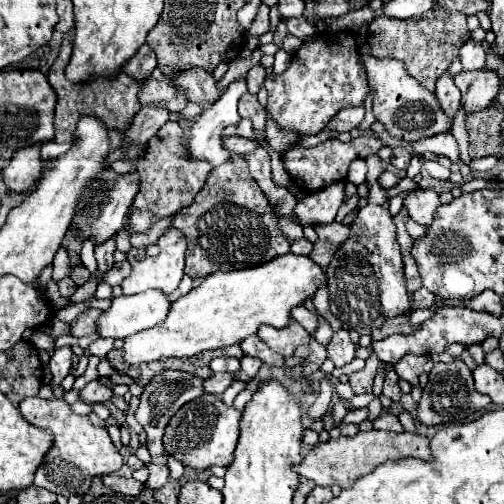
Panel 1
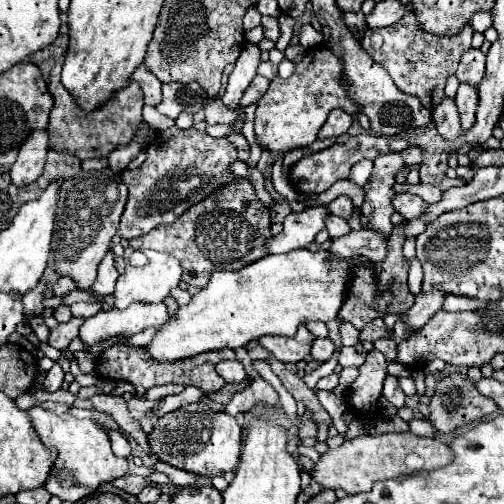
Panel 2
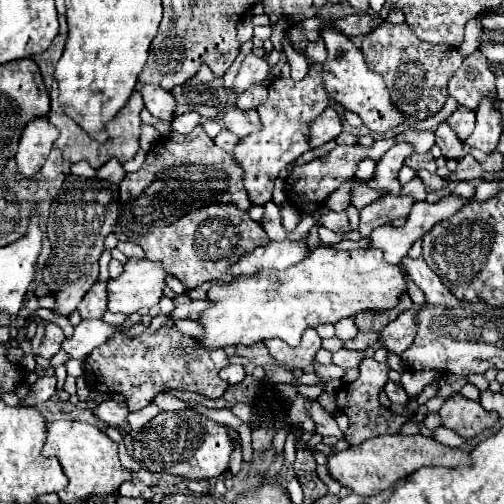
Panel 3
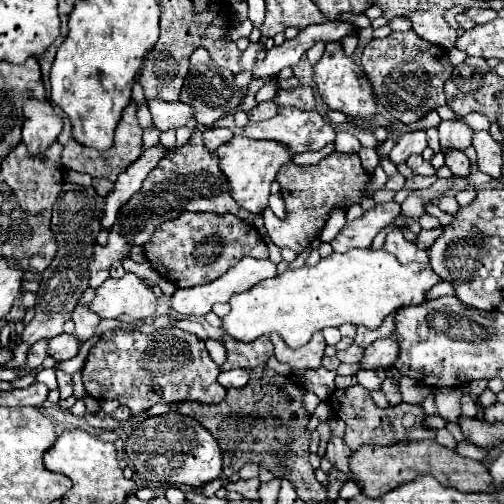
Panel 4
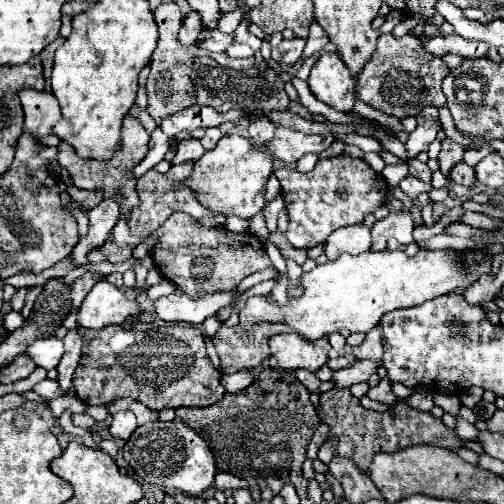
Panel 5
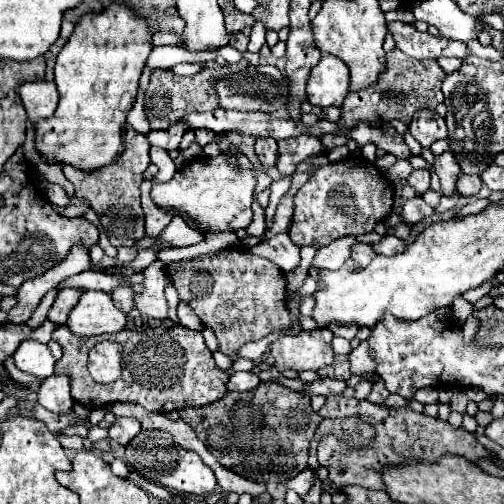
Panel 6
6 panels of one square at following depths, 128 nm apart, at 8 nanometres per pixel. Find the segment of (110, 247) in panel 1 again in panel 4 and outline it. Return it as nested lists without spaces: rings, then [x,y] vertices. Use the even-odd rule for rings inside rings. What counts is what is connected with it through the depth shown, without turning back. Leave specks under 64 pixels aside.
[[[76,306],[76,310],[72,312],[72,320],[76,324],[74,336],[76,336],[76,340],[80,340],[80,344],[84,344],[94,334],[96,326],[100,324],[100,318],[96,314],[92,314],[88,310],[88,306]]]

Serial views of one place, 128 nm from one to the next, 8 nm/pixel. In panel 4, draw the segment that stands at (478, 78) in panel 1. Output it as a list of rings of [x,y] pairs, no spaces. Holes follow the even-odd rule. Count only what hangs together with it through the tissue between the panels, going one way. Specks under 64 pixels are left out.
[[[454,120],[454,122],[442,122],[438,126],[440,130],[440,146],[442,146],[442,154],[448,152],[448,148],[456,148],[456,150],[466,150],[472,144],[472,128],[468,124],[464,124],[462,120]]]

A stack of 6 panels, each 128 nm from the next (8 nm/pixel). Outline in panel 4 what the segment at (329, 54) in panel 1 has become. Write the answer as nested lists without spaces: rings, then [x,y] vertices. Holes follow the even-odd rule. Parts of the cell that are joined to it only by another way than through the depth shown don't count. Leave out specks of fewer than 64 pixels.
[[[298,86],[294,90],[278,90],[274,102],[278,106],[296,106],[300,110],[314,110],[314,90],[310,86]],[[230,138],[226,144],[216,148],[214,154],[220,160],[220,170],[230,182],[234,200],[252,214],[260,214],[268,206],[270,184],[274,182],[276,172],[284,162],[292,160],[292,154],[288,152],[288,148],[284,148],[284,144],[270,140],[250,140],[250,138]]]

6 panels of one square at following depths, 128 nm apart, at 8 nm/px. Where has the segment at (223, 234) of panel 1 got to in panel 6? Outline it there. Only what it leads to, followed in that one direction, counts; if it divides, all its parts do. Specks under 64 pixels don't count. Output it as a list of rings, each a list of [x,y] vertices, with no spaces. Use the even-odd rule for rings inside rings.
[[[228,250],[228,252],[208,254],[194,260],[184,260],[180,264],[172,264],[168,274],[174,282],[174,288],[180,300],[186,302],[196,312],[196,316],[202,320],[204,326],[212,328],[218,342],[222,344],[222,352],[228,354],[232,360],[236,360],[236,350],[242,344],[250,340],[260,340],[272,332],[290,328],[290,314],[286,308],[288,296],[286,296],[284,272],[266,258],[252,256],[246,250]]]

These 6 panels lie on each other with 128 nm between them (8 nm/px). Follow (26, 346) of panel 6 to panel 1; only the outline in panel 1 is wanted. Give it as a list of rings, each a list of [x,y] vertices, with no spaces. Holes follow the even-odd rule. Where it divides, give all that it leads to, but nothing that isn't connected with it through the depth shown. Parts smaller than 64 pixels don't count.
[[[142,292],[134,296],[118,296],[112,306],[98,318],[96,334],[100,338],[128,338],[136,332],[160,324],[170,310],[164,292]]]

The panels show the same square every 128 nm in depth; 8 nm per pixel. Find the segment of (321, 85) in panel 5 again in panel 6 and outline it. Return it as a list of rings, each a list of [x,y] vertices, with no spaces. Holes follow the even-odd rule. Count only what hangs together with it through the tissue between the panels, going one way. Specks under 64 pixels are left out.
[[[324,54],[320,62],[312,68],[308,78],[306,86],[308,102],[320,108],[328,106],[340,108],[344,96],[348,94],[348,82],[350,82],[348,66],[340,58]]]

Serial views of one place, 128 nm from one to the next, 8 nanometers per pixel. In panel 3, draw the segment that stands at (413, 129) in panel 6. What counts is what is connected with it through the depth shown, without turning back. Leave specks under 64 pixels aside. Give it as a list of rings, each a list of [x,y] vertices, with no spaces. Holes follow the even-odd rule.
[[[400,142],[396,144],[396,148],[392,148],[392,152],[386,152],[376,164],[376,174],[368,182],[370,188],[386,188],[388,192],[400,192],[400,182],[396,180],[396,174],[412,152],[414,148],[406,142]]]

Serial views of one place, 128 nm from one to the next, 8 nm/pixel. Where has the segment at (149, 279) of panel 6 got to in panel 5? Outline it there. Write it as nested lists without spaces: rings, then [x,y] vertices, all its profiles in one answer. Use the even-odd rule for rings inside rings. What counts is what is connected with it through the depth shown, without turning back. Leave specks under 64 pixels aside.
[[[214,292],[198,300],[192,300],[186,294],[170,294],[166,298],[154,300],[154,310],[166,322],[184,320],[190,324],[202,324],[206,318],[214,316],[222,306],[230,304],[234,294],[236,292]]]

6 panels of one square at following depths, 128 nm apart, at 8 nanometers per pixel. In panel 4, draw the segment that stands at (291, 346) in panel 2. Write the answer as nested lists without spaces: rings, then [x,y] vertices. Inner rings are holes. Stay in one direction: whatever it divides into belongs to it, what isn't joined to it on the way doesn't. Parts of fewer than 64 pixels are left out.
[[[316,332],[314,338],[300,348],[290,348],[282,336],[272,334],[272,344],[274,344],[274,356],[278,358],[278,362],[288,364],[294,370],[308,370],[308,368],[320,368],[320,360],[324,356],[324,336],[322,332]]]

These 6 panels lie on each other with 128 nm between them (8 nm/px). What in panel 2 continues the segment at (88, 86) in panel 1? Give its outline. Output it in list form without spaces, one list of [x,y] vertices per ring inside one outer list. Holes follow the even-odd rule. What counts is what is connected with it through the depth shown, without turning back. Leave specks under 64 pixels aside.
[[[62,60],[52,68],[50,74],[50,94],[54,98],[54,108],[50,112],[50,148],[64,154],[86,154],[88,158],[106,158],[112,150],[126,146],[132,142],[132,138],[138,132],[138,126],[142,124],[142,106],[144,106],[144,94],[136,82],[130,82],[130,86],[116,92],[116,96],[104,106],[94,112],[84,112],[78,108],[74,98],[68,94],[68,90],[60,84],[60,68]]]

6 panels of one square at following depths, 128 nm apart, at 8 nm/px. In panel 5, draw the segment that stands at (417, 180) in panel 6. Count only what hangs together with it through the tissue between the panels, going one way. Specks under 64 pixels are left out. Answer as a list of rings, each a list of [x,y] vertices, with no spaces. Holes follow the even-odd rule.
[[[412,158],[412,160],[408,162],[408,166],[410,166],[410,174],[412,174],[412,176],[420,178],[422,182],[430,182],[430,178],[432,178],[432,172],[430,172],[430,168],[428,168],[424,162],[420,162],[420,160]]]

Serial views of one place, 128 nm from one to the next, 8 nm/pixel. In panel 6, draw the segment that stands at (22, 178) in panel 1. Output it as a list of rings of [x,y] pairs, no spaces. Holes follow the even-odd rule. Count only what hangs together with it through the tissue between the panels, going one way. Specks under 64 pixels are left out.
[[[48,80],[24,82],[20,86],[20,98],[28,112],[30,122],[36,122],[40,118],[50,118],[58,106],[56,84]]]

